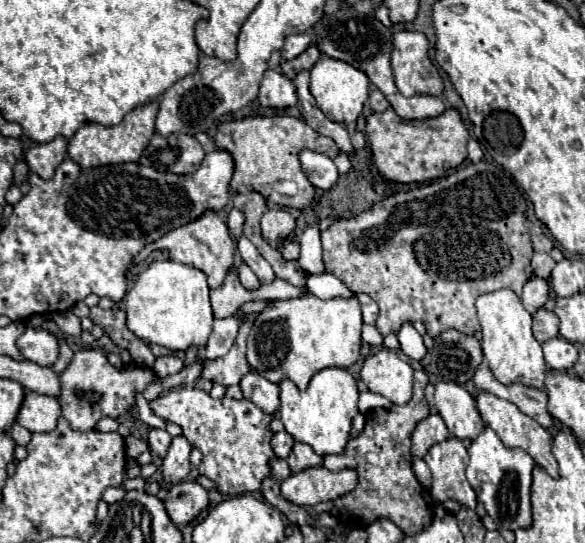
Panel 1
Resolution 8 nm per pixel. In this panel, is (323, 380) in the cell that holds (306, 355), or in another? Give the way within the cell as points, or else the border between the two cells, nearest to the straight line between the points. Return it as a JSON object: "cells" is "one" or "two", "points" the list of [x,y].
{"cells":"two","points":[[279,384],[284,379],[290,379],[300,391],[305,391],[312,377],[318,371],[329,369],[330,367],[347,368]]}

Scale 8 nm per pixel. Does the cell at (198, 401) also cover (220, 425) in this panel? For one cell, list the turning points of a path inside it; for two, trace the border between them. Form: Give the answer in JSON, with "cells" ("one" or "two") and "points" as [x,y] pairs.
{"cells":"one","points":[[212,414],[224,420]]}

